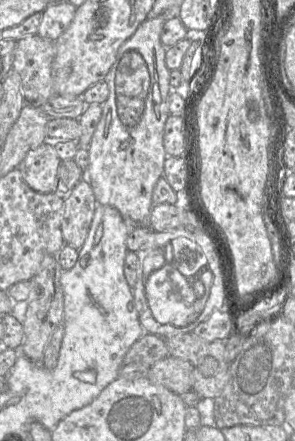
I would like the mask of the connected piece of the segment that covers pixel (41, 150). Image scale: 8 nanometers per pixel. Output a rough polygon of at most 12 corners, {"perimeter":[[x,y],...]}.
{"perimeter":[[51,141],[30,150],[18,166],[41,194],[57,186],[61,160]]}

